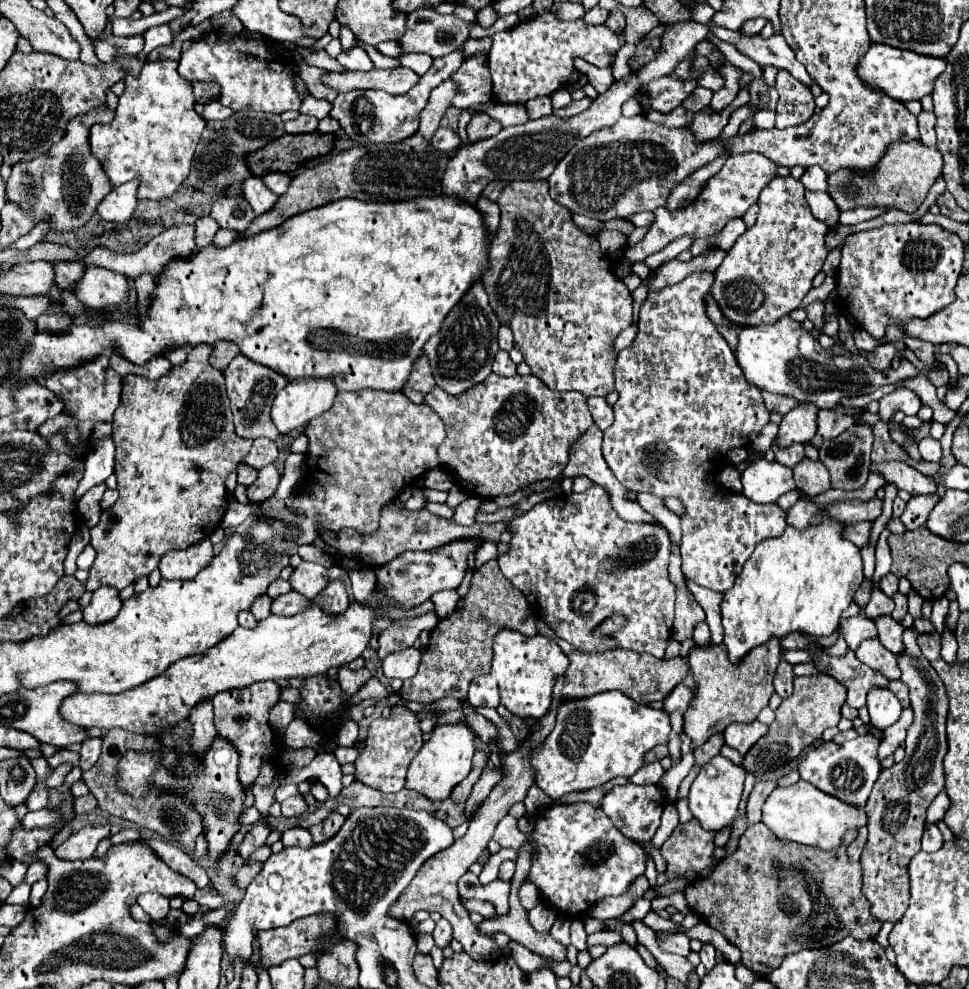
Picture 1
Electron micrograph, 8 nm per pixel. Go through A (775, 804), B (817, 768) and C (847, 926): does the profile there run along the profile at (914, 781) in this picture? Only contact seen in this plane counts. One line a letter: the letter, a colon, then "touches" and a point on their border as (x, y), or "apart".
A: touches (866, 814)
B: touches (872, 787)
C: touches (866, 897)

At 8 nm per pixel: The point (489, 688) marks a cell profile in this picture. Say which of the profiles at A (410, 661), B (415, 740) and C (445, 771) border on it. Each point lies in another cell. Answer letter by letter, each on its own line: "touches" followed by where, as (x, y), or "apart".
A: apart
B: apart
C: apart

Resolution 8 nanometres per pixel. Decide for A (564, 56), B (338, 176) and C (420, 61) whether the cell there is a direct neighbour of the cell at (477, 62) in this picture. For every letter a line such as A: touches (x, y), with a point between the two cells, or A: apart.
A: touches (490, 76)
B: touches (458, 91)
C: apart

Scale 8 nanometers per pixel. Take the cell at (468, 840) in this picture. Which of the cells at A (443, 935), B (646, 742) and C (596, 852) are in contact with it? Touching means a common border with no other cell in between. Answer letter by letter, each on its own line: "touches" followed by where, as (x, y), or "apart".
A: touches (450, 926)
B: touches (540, 743)
C: touches (498, 823)

